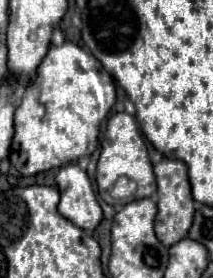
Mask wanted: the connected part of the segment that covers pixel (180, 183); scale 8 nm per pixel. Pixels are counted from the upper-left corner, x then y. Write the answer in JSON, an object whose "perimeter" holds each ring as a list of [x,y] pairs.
{"perimeter":[[[163,159],[159,165],[155,165],[155,177],[157,177],[157,217],[155,217],[155,235],[165,243],[165,247],[171,247],[173,243],[187,237],[187,231],[193,223],[195,213],[195,201],[191,197],[191,185],[187,177],[187,167],[179,159]]]}

